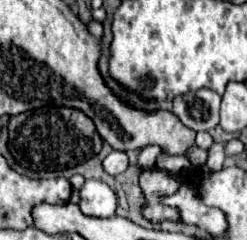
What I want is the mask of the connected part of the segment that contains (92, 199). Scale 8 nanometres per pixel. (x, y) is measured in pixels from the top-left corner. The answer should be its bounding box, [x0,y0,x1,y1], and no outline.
[80,179,116,217]

